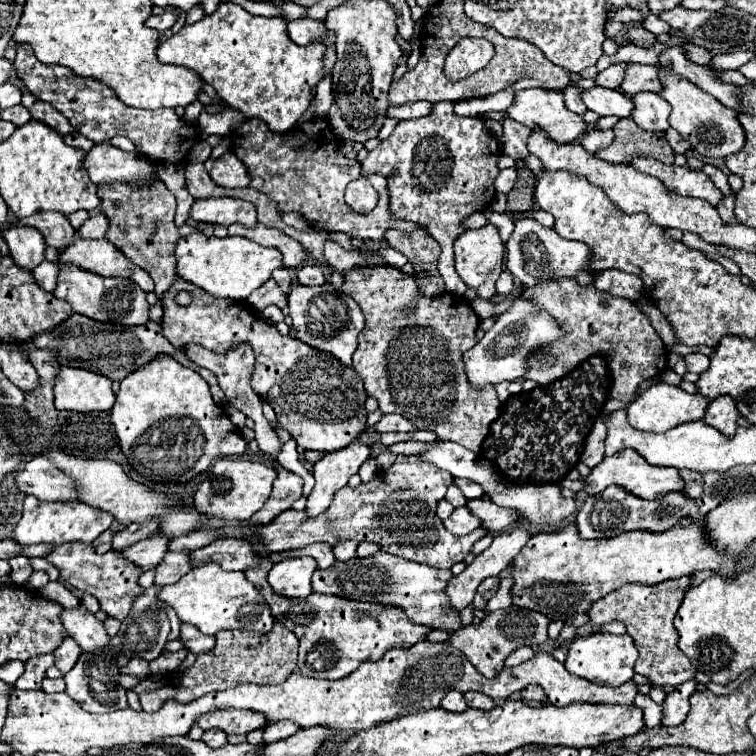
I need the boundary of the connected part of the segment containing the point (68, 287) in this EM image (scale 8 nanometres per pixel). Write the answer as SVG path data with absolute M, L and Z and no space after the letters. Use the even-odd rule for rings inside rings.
M69 265L59 269L59 279L53 295L65 299L75 313L95 321L111 321L119 325L143 325L149 321L149 303L145 291L135 281L125 277L107 279L101 275L91 275L91 271L83 271L81 267Z

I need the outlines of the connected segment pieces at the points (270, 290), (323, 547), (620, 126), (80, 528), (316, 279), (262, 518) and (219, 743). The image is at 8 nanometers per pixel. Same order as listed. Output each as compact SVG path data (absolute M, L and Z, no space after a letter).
M269 279L267 283L263 283L259 287L259 291L255 291L247 303L251 307L255 307L255 311L263 311L267 305L277 305L277 307L285 307L287 305L287 295L283 295L283 291L277 287L277 283L273 279Z
M313 543L313 545L303 547L303 549L293 549L293 551L285 551L285 553L273 553L271 561L277 563L283 557L297 557L297 555L309 555L309 557L313 557L317 561L319 569L327 569L327 567L331 567L335 563L333 549L327 543Z
M619 119L615 123L615 141L611 147L595 155L609 163L631 163L631 159L653 157L667 165L671 165L675 157L671 145L665 139L665 133L643 131L633 119Z
M31 495L25 497L23 501L23 515L15 527L13 539L21 545L35 545L35 543L53 543L53 545L63 545L71 541L83 541L83 543L93 543L103 531L107 531L113 523L113 515L105 513L101 509L93 509L85 503L45 503L39 501Z
M303 265L297 269L297 281L301 285L313 287L313 285L323 285L325 283L325 273L319 265Z
M277 467L279 477L273 483L273 491L271 491L271 499L267 499L267 503L263 505L263 511L257 511L251 519L247 519L247 523L241 525L251 525L251 527L263 527L267 523L271 523L279 513L291 509L293 501L297 501L303 493L303 479L283 467Z
M209 729L209 731L205 731L203 741L205 741L209 747L217 749L217 747L223 747L223 745L227 743L227 733L221 731L221 729Z

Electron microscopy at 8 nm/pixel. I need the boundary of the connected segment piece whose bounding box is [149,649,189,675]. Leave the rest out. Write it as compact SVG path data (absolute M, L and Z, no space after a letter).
M181 649L177 653L161 653L157 659L153 659L149 663L149 673L151 675L165 675L165 673L171 673L187 655L189 651L187 649Z

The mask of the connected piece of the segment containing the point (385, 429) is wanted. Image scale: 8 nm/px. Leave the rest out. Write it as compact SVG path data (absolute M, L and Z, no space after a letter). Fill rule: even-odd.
M393 413L393 415L383 415L383 417L379 419L379 423L373 425L373 429L375 429L377 433L389 433L389 431L415 431L415 425L413 425L409 419L405 419L403 415Z

